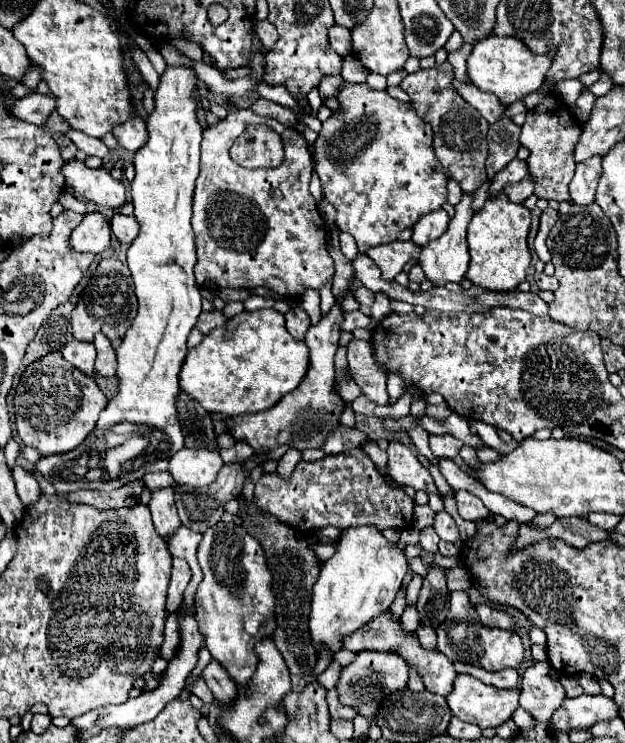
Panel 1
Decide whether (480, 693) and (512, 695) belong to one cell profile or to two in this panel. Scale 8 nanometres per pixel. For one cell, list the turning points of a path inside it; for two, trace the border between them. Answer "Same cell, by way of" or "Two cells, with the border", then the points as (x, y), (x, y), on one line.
Same cell, by way of (495, 696)

